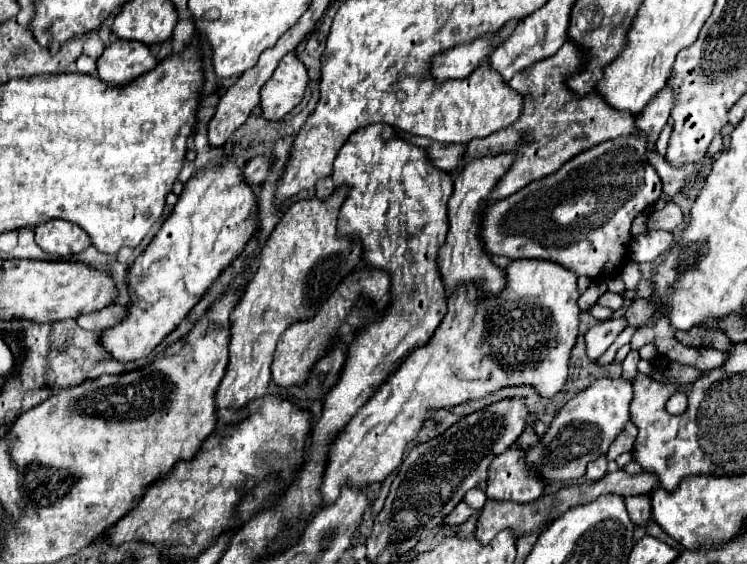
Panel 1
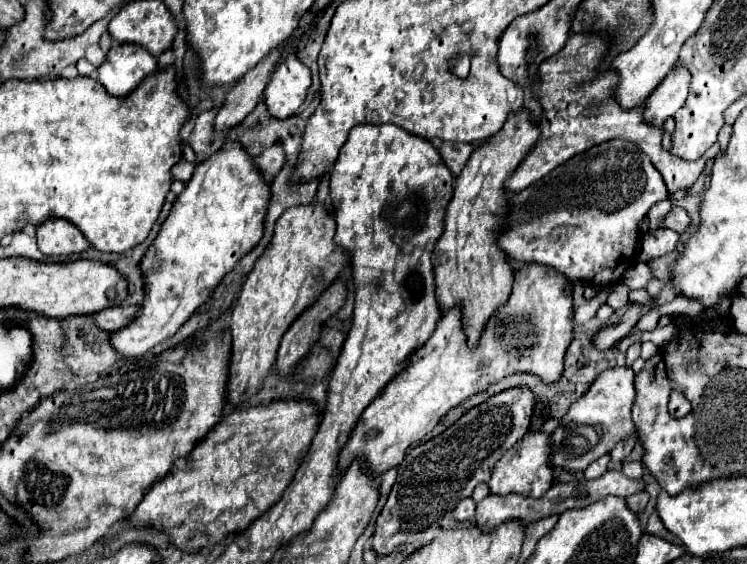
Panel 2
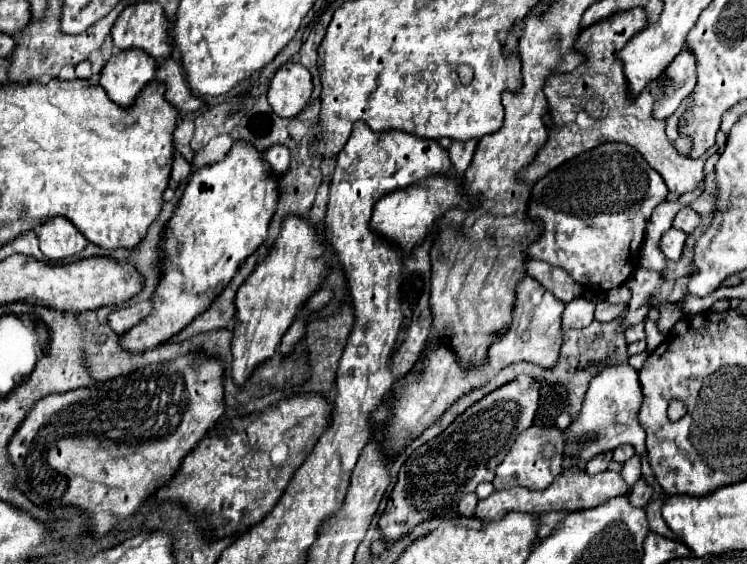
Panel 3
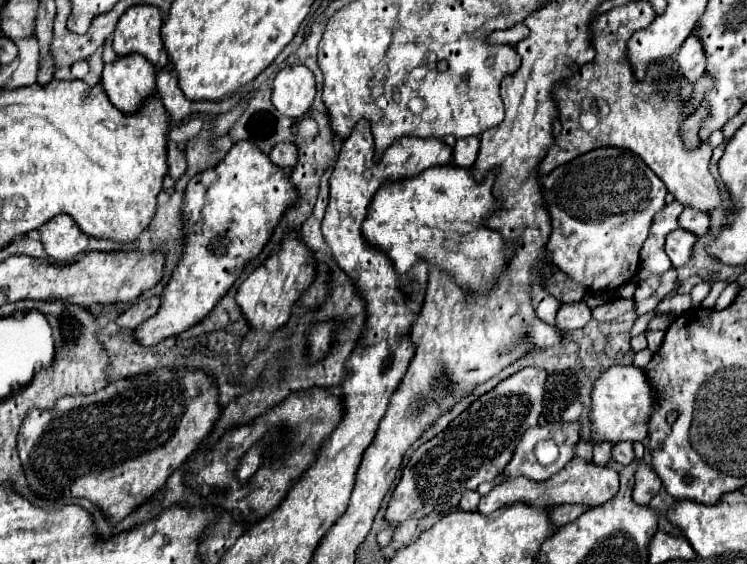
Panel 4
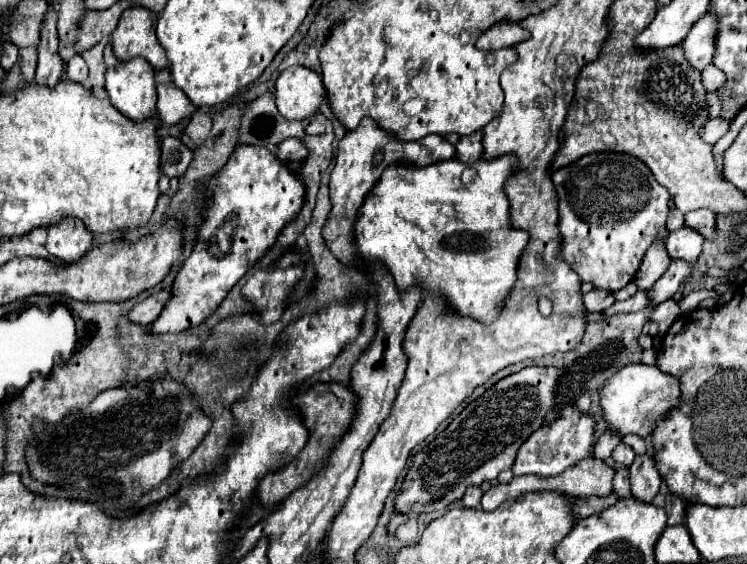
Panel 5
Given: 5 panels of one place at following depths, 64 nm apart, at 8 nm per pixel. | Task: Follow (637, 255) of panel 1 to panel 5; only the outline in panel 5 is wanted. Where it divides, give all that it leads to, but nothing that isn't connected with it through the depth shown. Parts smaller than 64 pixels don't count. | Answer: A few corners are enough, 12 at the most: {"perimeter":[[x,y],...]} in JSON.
{"perimeter":[[694,228],[668,234],[670,258],[696,260],[704,238]]}

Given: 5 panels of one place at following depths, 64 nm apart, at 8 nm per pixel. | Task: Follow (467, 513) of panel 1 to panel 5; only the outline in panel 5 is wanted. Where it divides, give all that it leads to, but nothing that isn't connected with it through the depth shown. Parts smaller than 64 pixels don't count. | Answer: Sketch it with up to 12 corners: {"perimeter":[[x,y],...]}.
{"perimeter":[[468,486],[462,502],[464,506],[480,506],[482,490]]}

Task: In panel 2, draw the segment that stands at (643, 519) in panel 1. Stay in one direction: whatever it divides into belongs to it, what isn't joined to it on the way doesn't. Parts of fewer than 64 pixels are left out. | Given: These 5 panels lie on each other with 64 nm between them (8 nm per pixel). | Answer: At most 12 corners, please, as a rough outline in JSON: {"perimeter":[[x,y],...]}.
{"perimeter":[[646,490],[628,496],[626,502],[634,512],[640,512],[648,504]]}

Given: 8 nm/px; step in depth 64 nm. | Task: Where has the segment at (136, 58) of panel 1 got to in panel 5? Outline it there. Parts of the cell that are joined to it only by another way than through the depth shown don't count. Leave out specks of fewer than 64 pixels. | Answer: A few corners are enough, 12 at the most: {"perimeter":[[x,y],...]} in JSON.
{"perimeter":[[130,60],[106,70],[112,106],[130,120],[156,116],[154,68]]}

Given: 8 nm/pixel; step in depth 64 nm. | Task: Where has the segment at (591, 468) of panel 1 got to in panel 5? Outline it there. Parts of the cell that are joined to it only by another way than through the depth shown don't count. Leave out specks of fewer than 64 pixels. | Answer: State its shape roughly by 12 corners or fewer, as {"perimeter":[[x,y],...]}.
{"perimeter":[[606,428],[596,442],[596,458],[606,460],[620,444],[620,434]]}

